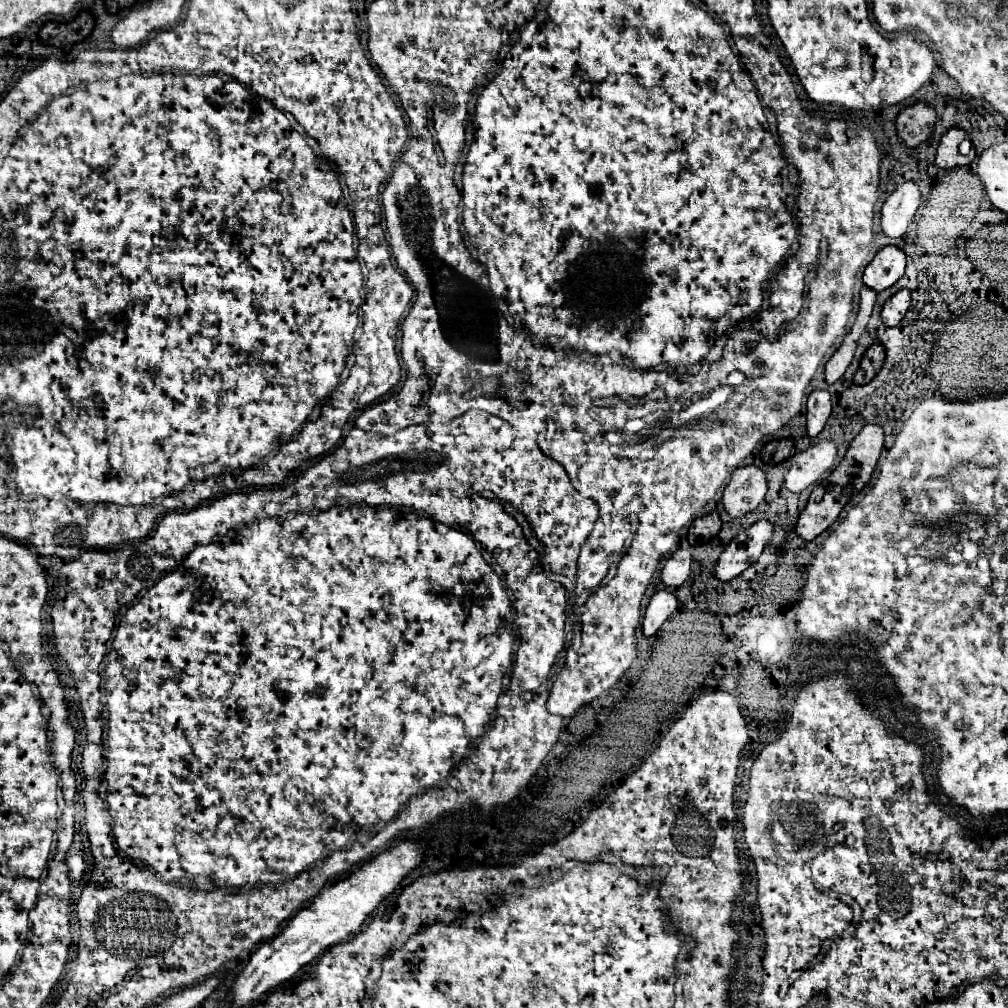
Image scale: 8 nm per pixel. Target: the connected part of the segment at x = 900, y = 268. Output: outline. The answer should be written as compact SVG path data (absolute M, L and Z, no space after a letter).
M884 246L864 270L864 284L876 292L886 290L904 276L906 254L898 246Z

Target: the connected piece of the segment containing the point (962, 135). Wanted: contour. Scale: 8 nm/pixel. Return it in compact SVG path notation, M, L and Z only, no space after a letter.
M950 128L942 136L942 140L940 140L934 164L938 168L944 168L944 170L952 170L952 168L958 168L958 166L970 166L972 160L976 158L974 148L968 154L960 154L960 144L966 138L968 138L966 130L962 130L962 128Z

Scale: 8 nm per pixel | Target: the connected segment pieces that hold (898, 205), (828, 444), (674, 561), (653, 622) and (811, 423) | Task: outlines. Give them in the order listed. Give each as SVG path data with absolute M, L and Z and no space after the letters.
M914 180L900 184L882 206L882 230L890 238L898 238L906 232L918 206L922 204L920 186Z
M822 440L810 446L806 452L794 454L784 486L790 492L806 490L814 482L818 482L828 470L832 470L834 460L836 460L836 444L832 440Z
M676 550L662 568L662 584L664 586L680 586L688 580L692 566L692 556L688 550Z
M660 590L656 592L650 602L648 608L644 612L644 622L642 622L642 632L644 636L652 636L660 630L660 626L668 620L668 616L678 608L678 598L668 592L668 590Z
M814 390L808 396L808 410L806 410L806 430L808 430L808 436L816 436L816 434L822 432L830 412L832 412L830 392Z

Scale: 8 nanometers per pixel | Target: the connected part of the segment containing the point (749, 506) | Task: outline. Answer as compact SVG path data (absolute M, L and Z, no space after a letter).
M756 464L740 466L724 488L724 508L730 516L744 516L764 500L766 490L768 480L762 468L758 468Z

